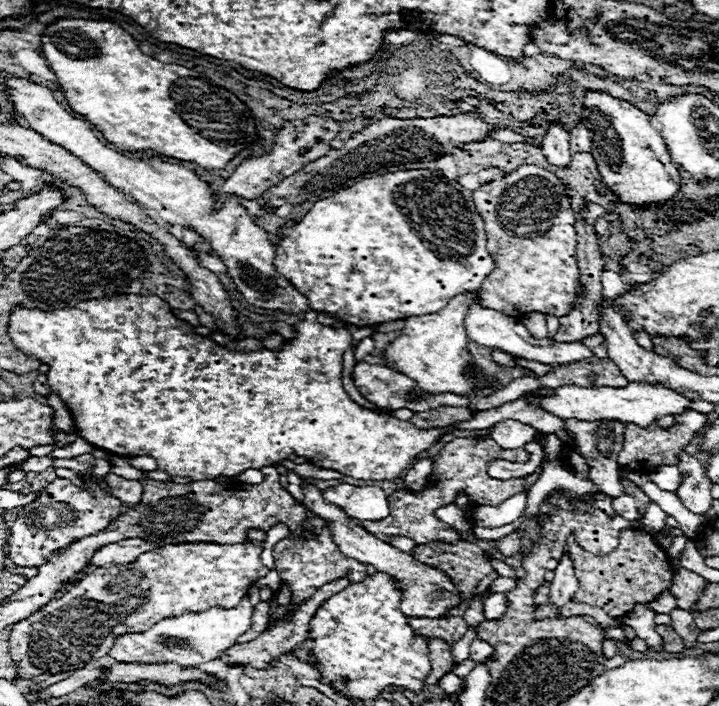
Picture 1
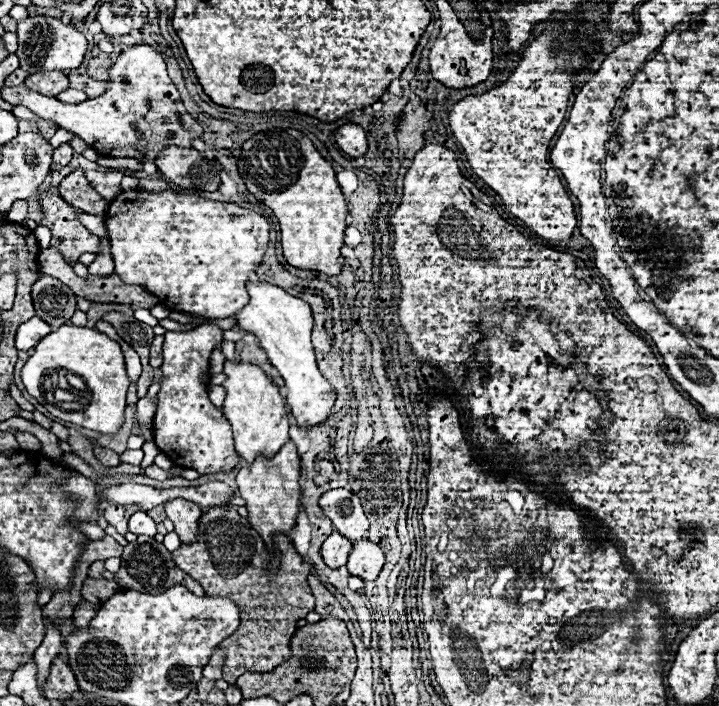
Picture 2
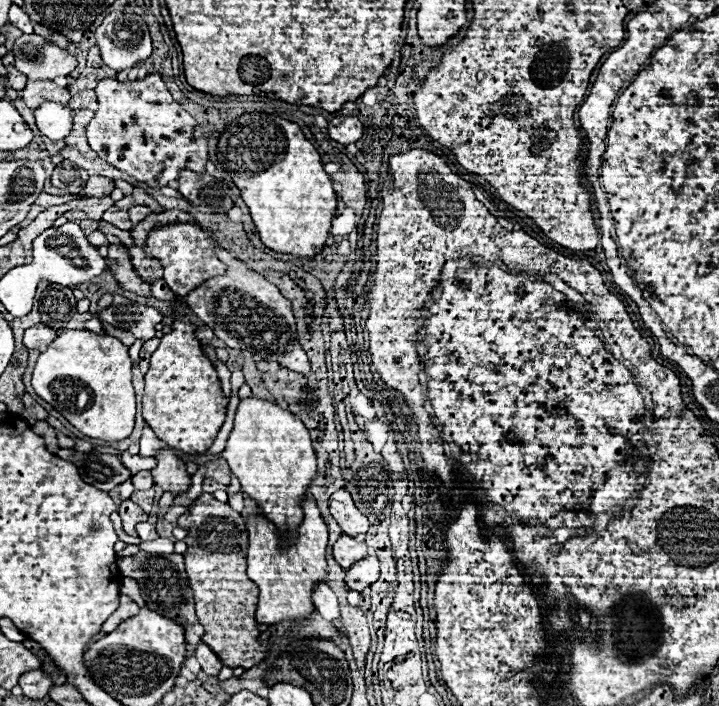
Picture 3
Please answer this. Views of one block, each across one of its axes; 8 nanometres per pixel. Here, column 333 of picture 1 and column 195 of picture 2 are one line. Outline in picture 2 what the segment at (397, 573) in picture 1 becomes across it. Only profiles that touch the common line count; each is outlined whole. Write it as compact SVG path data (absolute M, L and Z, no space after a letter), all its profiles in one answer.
M182 498L168 500L164 504L164 510L166 510L168 520L174 522L174 526L176 526L174 532L180 536L180 540L182 542L194 542L196 530L198 530L198 518L200 518L202 510L196 504L182 500Z

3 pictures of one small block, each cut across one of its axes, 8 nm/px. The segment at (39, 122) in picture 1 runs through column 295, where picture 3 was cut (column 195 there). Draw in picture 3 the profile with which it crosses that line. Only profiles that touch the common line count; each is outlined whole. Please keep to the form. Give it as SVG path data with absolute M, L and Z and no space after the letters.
M218 246L216 256L226 264L226 274L208 278L202 286L198 286L198 290L192 290L186 296L186 304L192 308L192 312L206 326L210 326L214 334L226 342L228 348L260 354L262 360L274 360L280 366L308 376L310 362L298 342L290 300L286 300L280 290L266 278L254 270L248 270L244 262L234 258L228 250Z

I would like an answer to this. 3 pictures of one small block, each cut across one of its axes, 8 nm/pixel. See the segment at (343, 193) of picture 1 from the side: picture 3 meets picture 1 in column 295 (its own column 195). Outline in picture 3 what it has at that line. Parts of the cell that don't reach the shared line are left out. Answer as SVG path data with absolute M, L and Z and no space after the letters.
M170 224L150 232L146 242L146 254L162 262L164 280L174 294L186 296L190 290L200 286L200 282L226 272L226 266L214 254L214 248L218 246L218 242L214 240L208 242L208 240L210 240L210 234L196 224Z

